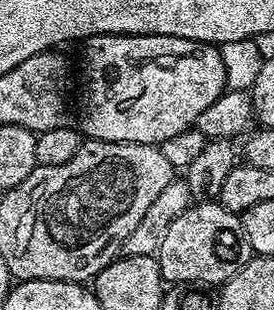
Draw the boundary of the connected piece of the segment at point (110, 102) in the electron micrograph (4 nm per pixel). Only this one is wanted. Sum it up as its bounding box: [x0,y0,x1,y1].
[80,33,227,146]

